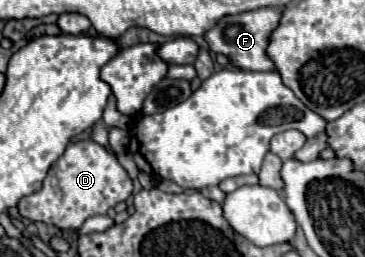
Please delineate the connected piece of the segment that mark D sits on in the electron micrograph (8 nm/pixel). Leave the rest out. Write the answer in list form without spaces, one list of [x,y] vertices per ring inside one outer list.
[[[76,141],[70,143],[64,155],[50,167],[42,189],[20,199],[18,211],[32,223],[42,221],[58,229],[76,231],[88,217],[106,215],[110,207],[122,199],[128,199],[130,193],[132,181],[112,153],[96,141]]]

